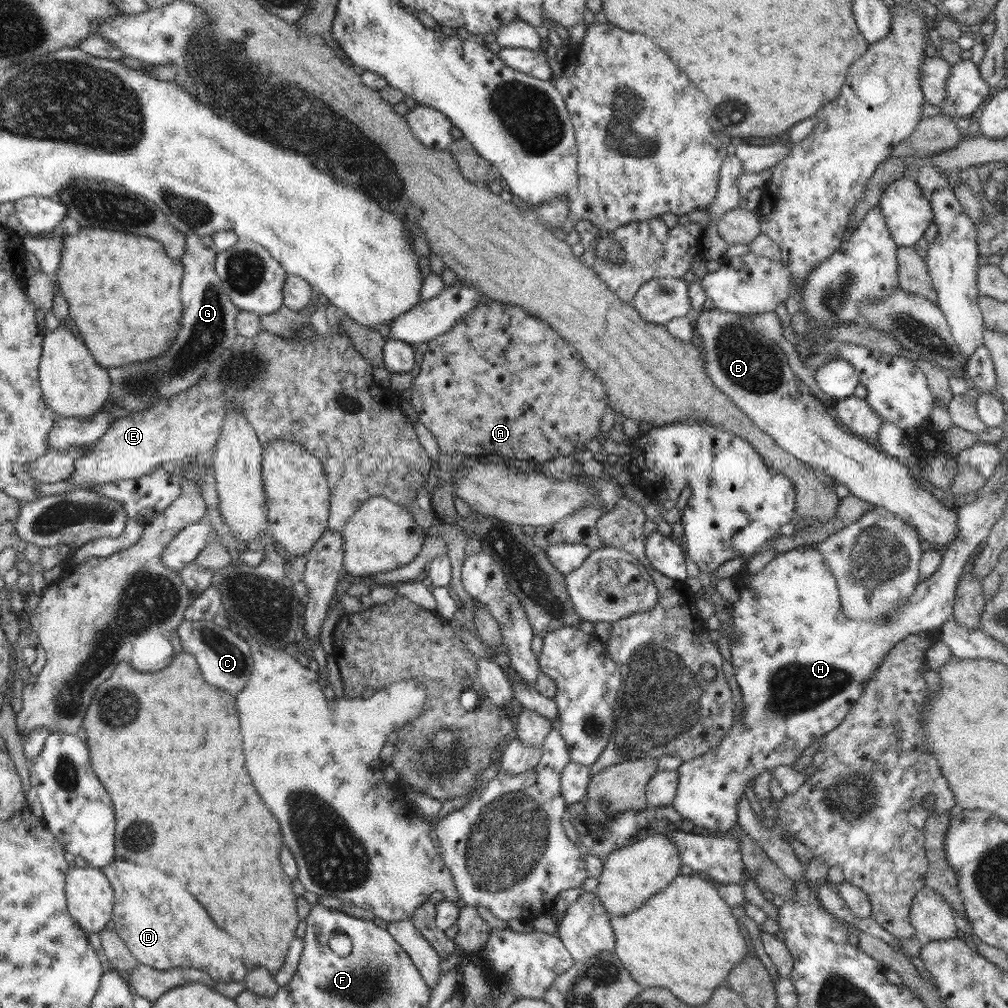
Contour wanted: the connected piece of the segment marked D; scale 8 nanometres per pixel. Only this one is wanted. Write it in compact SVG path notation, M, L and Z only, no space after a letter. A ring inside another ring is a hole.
M120 859L109 862L101 871L114 890L114 931L140 963L156 970L195 968L211 975L216 982L245 980L248 965L242 962L242 944L220 930L174 876Z

